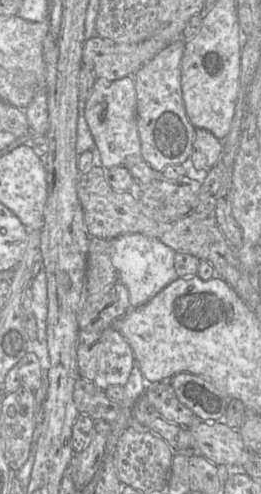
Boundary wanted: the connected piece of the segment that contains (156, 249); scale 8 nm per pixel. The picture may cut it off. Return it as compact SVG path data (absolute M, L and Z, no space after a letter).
M129 233L109 240L112 264L117 270L118 281L129 291L130 309L147 303L163 288L178 278L174 268L172 250L161 241L139 233Z

